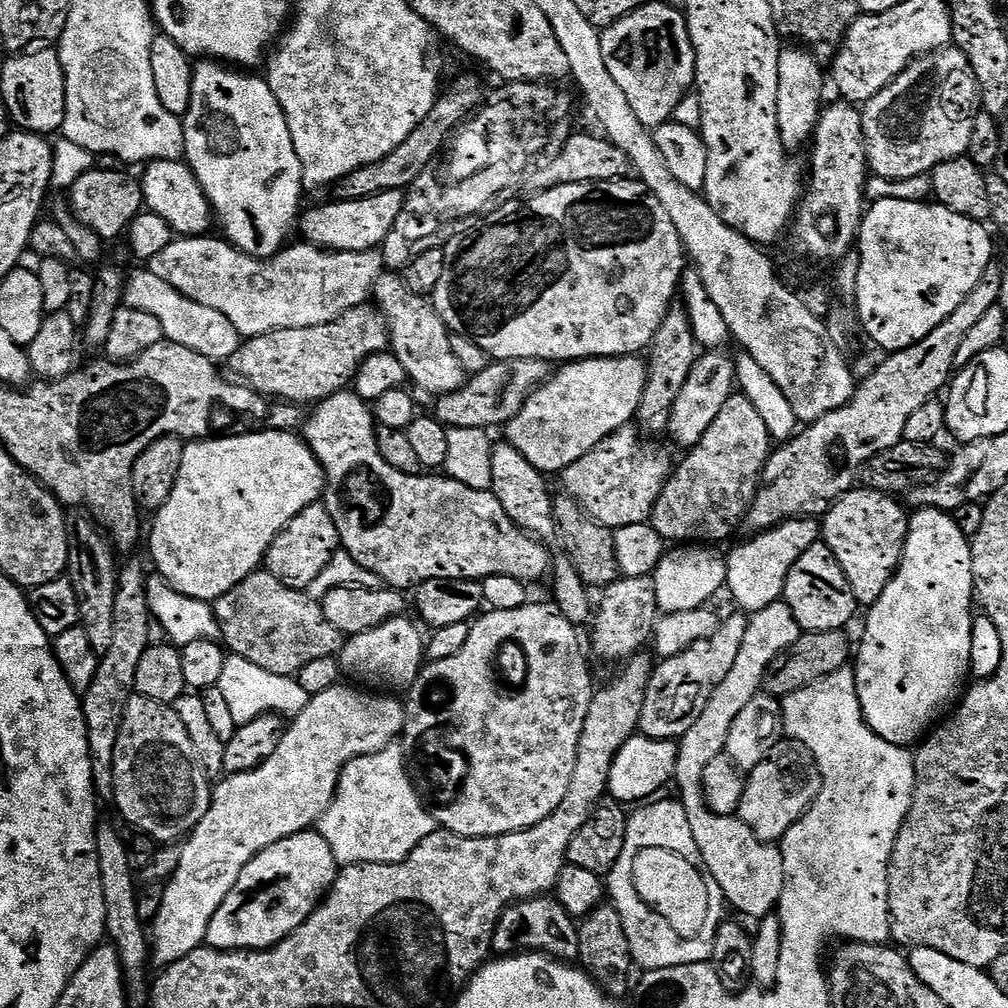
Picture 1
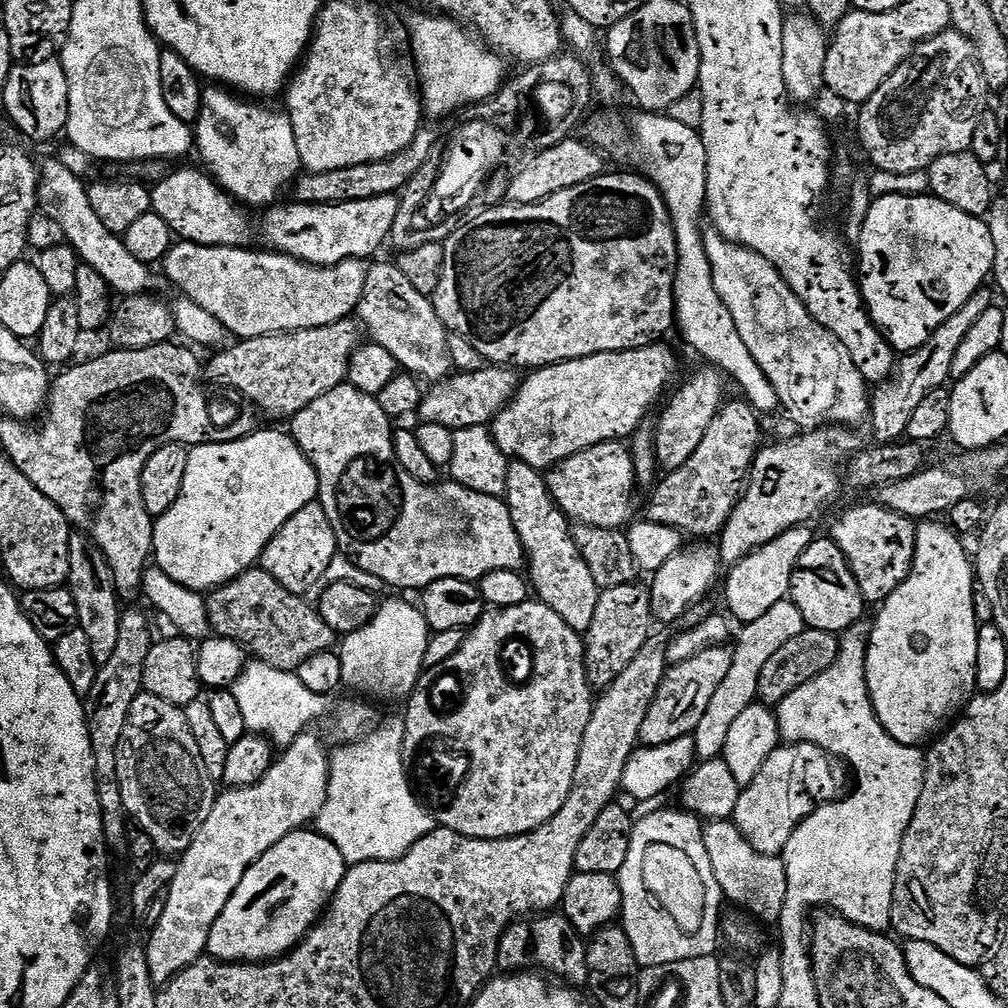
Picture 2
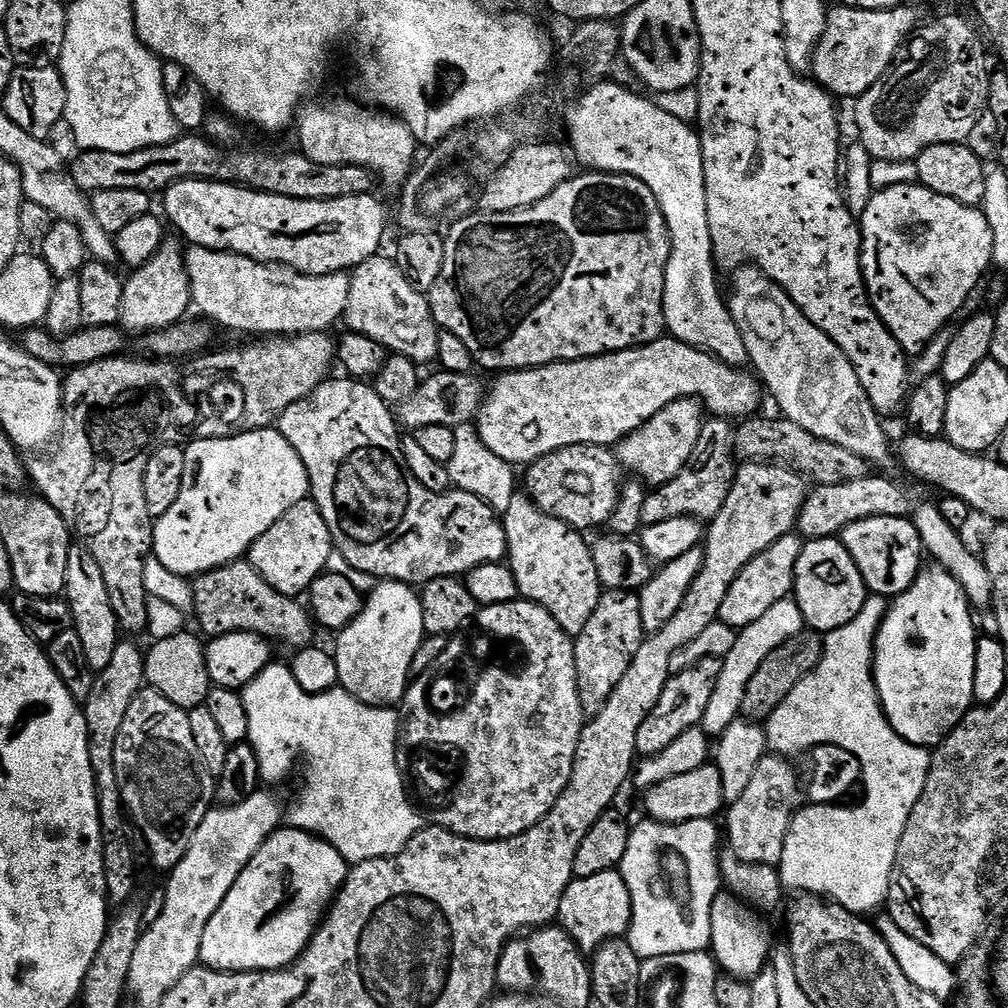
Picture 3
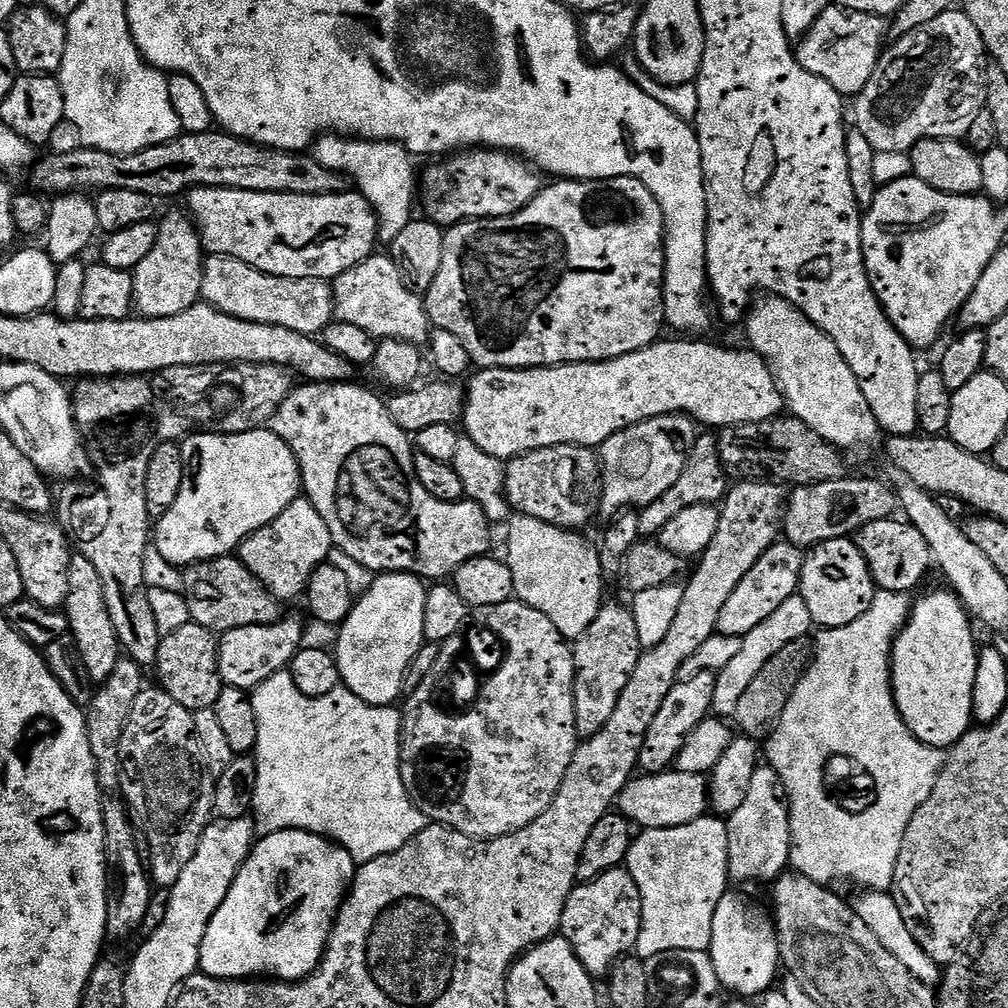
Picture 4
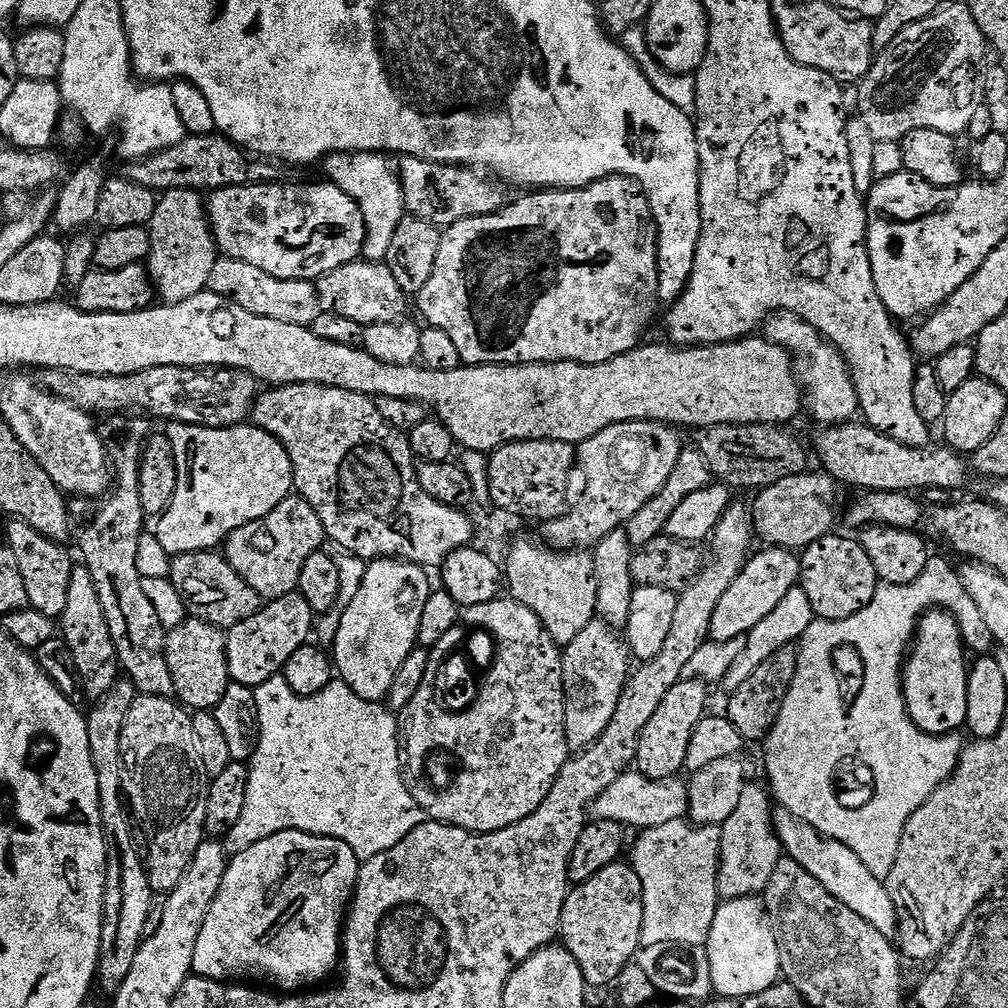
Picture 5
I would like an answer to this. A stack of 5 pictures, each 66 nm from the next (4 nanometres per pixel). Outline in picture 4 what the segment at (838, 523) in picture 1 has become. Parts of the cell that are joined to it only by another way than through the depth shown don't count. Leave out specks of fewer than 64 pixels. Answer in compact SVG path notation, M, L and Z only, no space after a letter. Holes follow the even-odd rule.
M904 518L870 522L855 533L854 539L862 550L862 558L866 558L866 566L870 566L870 574L879 591L915 593L928 568L933 567L930 546L918 529Z

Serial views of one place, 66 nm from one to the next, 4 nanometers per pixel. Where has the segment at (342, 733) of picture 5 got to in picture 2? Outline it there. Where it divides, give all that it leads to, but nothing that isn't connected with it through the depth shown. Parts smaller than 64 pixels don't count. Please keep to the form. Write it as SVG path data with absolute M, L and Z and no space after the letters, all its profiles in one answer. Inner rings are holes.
M259 662L245 663L244 673L236 679L230 691L238 700L247 731L267 738L280 750L309 731L313 727L312 723L327 710L330 703L329 697L314 694L314 690L306 690L295 672L278 670ZM403 719L388 720L360 737L355 742L345 743L344 748L331 753L328 762L328 793L319 813L314 819L315 831L324 836L342 854L345 865L351 866L370 862L371 860L397 860L404 856L426 834L437 827L437 820L431 811L429 813L416 801L412 788L408 785L408 776L404 773L406 761L404 758L404 722Z

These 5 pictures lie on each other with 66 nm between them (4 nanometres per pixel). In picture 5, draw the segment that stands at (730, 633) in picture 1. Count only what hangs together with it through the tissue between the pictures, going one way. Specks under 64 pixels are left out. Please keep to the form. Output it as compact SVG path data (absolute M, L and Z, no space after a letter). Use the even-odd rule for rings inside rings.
M680 680L674 690L662 698L662 706L658 706L658 711L654 713L654 718L650 718L646 730L642 730L638 742L635 767L643 776L651 780L675 780L685 771L690 738L694 738L698 722L709 711L708 692L709 685L703 684L701 680Z

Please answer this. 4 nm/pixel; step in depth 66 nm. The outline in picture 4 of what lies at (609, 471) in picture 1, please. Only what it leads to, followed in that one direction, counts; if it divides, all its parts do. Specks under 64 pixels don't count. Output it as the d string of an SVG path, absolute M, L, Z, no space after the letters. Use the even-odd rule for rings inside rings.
M555 444L554 446L546 446L542 450L534 450L533 452L528 452L524 456L515 456L513 460L507 461L504 472L504 494L513 513L522 516L529 516L530 518L538 518L542 522L553 524L559 528L571 529L573 526L580 526L576 524L586 523L587 520L591 518L592 512L594 516L594 513L597 511L598 493L600 491L600 461L598 459L597 453L593 451L593 449L586 448L582 444Z

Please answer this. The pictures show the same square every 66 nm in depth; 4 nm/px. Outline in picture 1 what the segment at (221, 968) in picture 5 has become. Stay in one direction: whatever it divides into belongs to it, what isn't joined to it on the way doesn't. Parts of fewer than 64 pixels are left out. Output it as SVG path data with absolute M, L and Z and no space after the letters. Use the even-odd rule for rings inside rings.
M309 830L299 832L290 838L282 838L282 842L274 842L266 850L262 850L242 870L234 890L218 906L218 914L210 922L210 930L206 941L209 948L220 948L223 952L235 952L237 950L259 950L262 948L273 948L278 942L282 942L310 914L320 906L321 900L328 895L328 889L336 881L338 875L338 865L326 838L320 836L319 831Z

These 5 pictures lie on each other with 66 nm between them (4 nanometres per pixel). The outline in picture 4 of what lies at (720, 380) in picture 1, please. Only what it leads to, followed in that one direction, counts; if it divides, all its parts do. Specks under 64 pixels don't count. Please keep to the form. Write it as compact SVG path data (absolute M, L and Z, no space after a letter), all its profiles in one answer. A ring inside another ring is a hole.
M659 416L658 418L650 418L638 422L634 426L630 426L626 430L618 430L614 434L610 434L610 438L606 438L606 442L599 445L598 459L600 461L600 491L598 493L598 512L599 515L608 516L607 518L615 518L625 510L639 510L644 508L650 502L654 502L658 498L662 498L662 494L666 494L666 490L670 490L670 486L674 486L674 482L678 482L678 478L682 478L682 470L688 461L688 455L692 453L692 448L696 444L698 435L697 421L693 420L691 416Z

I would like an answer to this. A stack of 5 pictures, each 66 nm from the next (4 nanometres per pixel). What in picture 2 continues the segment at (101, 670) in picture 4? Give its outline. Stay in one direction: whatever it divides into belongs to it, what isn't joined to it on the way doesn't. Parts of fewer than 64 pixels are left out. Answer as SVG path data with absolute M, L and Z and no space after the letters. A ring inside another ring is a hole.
M79 530L73 531L70 538L70 574L66 586L74 594L74 606L78 606L78 626L86 630L86 642L90 642L90 651L97 665L110 662L118 642L122 600L102 550L98 550L96 543Z

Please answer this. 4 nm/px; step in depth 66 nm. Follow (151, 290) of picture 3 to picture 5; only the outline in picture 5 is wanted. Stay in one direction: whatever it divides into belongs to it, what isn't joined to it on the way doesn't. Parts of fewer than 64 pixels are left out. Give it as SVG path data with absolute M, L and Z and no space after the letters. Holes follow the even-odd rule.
M189 188L163 193L156 201L154 218L150 218L146 227L150 234L146 267L155 295L163 303L177 304L205 291L214 262L218 259L216 239L212 237L212 228L208 225L205 197Z

